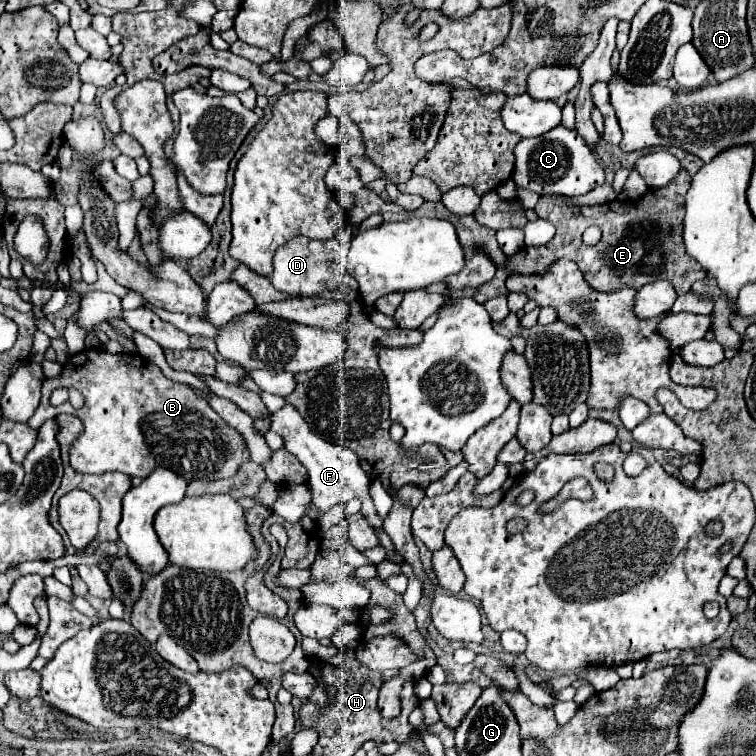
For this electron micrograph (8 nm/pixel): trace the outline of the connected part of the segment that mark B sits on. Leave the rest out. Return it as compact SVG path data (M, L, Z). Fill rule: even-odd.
M97 348L97 350L83 350L83 352L75 354L75 356L69 356L67 364L63 366L63 374L61 374L59 378L53 378L53 380L45 380L45 382L43 382L43 396L41 396L41 404L39 404L39 408L35 410L35 414L31 416L29 424L31 424L33 428L39 428L45 420L49 420L49 418L57 418L57 416L59 416L59 414L63 414L63 412L69 412L69 414L79 416L79 418L83 420L83 424L85 424L85 432L83 432L83 436L79 436L79 438L75 440L73 448L71 448L71 464L77 468L77 472L83 472L83 474L123 472L123 474L129 474L129 476L147 478L153 470L157 470L157 468L167 468L167 470L171 470L171 472L179 474L181 478L185 478L187 482L199 480L199 482L207 484L207 482L211 482L211 480L221 480L221 478L231 478L231 476L235 476L235 474L239 472L239 468L243 466L243 462L247 462L247 460L249 460L249 450L247 450L247 444L245 444L245 438L241 436L241 432L237 432L237 430L235 430L235 428L231 428L231 426L229 426L229 424L227 424L221 416L217 416L205 400L197 398L197 396L191 392L191 388L189 388L187 384L177 384L177 382L171 382L169 378L165 378L165 376L161 374L161 370L159 370L155 364L151 364L151 362L143 360L139 354L133 354L133 356L131 356L131 354L109 354L109 352L105 352L103 348ZM59 386L61 386L61 388L63 388L63 386L77 388L77 390L85 396L85 406L83 406L83 408L79 408L79 410L75 410L75 408L53 408L53 406L49 404L49 396L51 396L51 392L53 392L55 388L59 388Z

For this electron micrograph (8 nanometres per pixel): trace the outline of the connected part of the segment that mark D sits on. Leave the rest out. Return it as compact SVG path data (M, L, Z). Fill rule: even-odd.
M295 236L287 244L281 244L273 256L273 274L271 282L275 288L287 294L303 294L313 296L327 290L335 290L341 286L341 278L345 274L343 268L341 244L337 238L329 240L313 240L307 236Z

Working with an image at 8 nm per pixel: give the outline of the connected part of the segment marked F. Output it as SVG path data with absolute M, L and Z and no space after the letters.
M287 404L285 408L281 408L279 412L273 414L271 430L277 432L285 440L285 448L291 454L295 454L299 458L299 462L309 470L309 488L313 490L313 508L319 514L325 514L331 506L341 504L343 500L351 500L351 498L361 498L361 502L371 500L369 498L369 478L365 476L363 468L359 466L355 452L351 452L349 448L339 448L339 446L329 444L323 438L315 436L293 404Z

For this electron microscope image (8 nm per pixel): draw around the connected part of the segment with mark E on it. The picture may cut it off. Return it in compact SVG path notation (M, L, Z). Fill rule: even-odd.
M681 168L679 176L659 190L649 190L639 200L627 200L633 204L601 204L601 206L587 206L587 208L571 208L569 204L561 204L559 196L543 196L535 212L537 216L555 224L557 232L555 238L543 246L529 246L517 252L507 260L503 268L497 270L491 282L479 286L475 292L475 300L481 304L497 298L507 296L505 280L509 272L519 274L547 274L551 264L559 258L573 260L585 276L585 282L597 292L615 292L621 288L635 288L641 290L643 284L653 280L667 280L675 286L677 294L683 296L689 292L691 284L705 278L705 270L693 260L689 254L667 254L667 252L685 252L681 240L681 224L685 214L685 194L689 190L689 174ZM591 226L599 226L603 236L595 246L585 246L581 234ZM667 228L673 230L673 238L667 238Z

